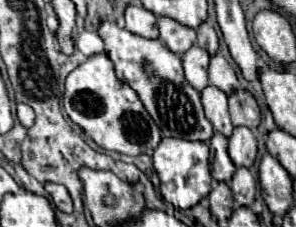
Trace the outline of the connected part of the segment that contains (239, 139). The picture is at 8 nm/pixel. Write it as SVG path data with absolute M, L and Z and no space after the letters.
M247 126L233 128L233 134L229 138L229 156L235 166L253 166L257 156L257 140Z

